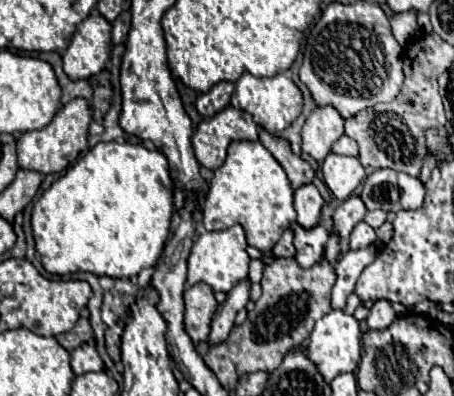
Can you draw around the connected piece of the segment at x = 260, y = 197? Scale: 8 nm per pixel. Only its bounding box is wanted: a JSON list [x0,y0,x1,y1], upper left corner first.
[202,140,296,252]

